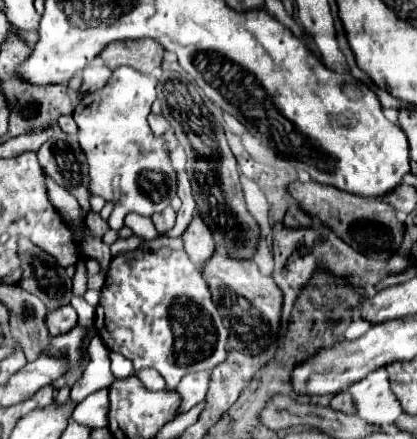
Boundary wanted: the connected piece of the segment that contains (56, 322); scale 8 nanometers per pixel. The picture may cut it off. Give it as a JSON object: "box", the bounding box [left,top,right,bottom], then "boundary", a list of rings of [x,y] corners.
{"box":[47,306,77,336],"boundary":[[[65,306],[65,308],[57,308],[53,312],[47,314],[47,330],[51,336],[59,336],[69,332],[75,324],[77,324],[77,312],[73,310],[73,306]]]}

